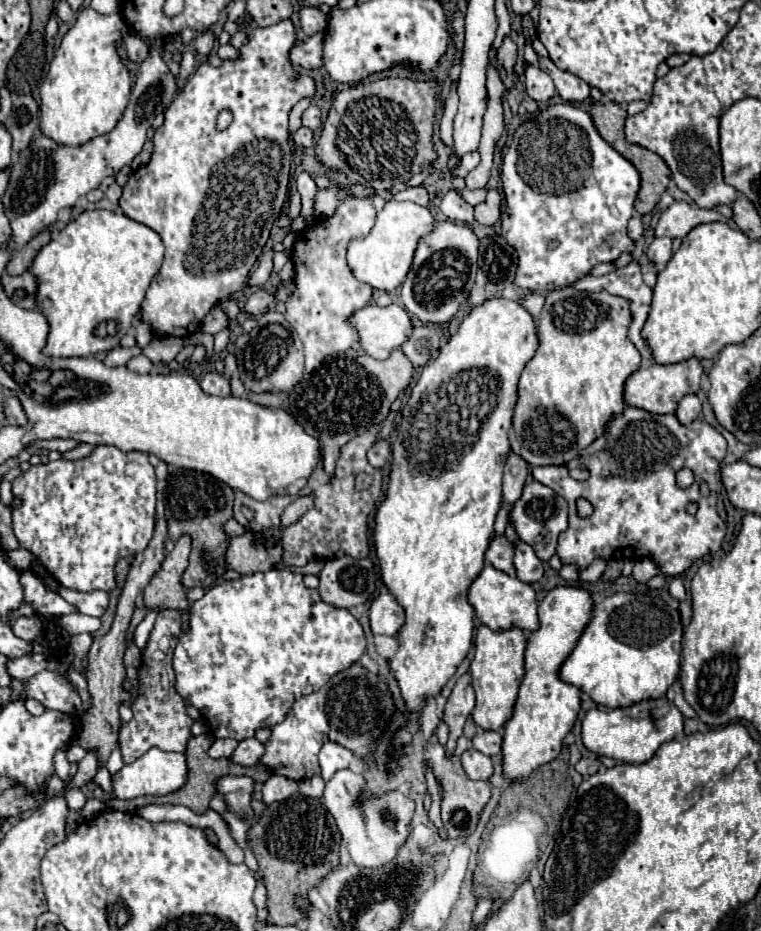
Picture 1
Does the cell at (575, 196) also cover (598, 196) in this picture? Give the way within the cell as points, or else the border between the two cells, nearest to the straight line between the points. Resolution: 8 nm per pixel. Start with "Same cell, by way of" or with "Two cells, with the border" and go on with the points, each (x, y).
Same cell, by way of (586, 204)

